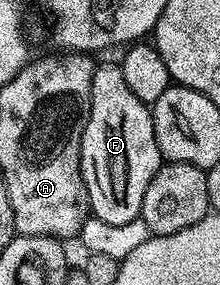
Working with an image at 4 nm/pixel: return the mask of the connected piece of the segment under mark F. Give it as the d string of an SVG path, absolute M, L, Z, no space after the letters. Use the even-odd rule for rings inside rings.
M99 63L92 74L92 102L82 135L82 177L88 190L92 215L104 222L112 222L112 226L124 226L124 222L139 219L148 182L152 182L156 170L160 170L163 163L164 157L156 142L151 109L140 102L140 98L132 94L128 82L124 82L121 63Z

